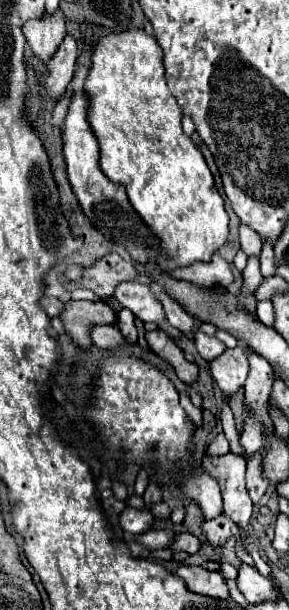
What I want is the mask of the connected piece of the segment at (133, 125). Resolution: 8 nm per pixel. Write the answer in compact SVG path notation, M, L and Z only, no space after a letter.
M131 29L131 31L123 31L123 33L111 33L107 37L103 37L95 47L93 47L93 53L91 53L91 69L87 73L87 79L85 79L85 95L89 97L89 111L87 111L87 121L99 141L99 149L101 149L101 169L103 173L113 181L113 183L123 183L125 189L127 189L127 195L129 195L129 201L133 205L133 209L143 217L143 221L151 227L151 231L161 239L161 247L165 253L169 253L169 263L163 263L161 261L161 267L187 267L195 261L209 261L211 255L227 241L227 225L229 225L229 215L223 207L223 199L219 195L219 191L215 189L215 179L205 163L205 157L203 153L193 145L193 141L181 131L181 109L175 101L175 97L169 93L167 89L167 83L165 83L165 75L163 75L163 51L161 47L157 45L155 37L147 35L145 31L141 29Z

